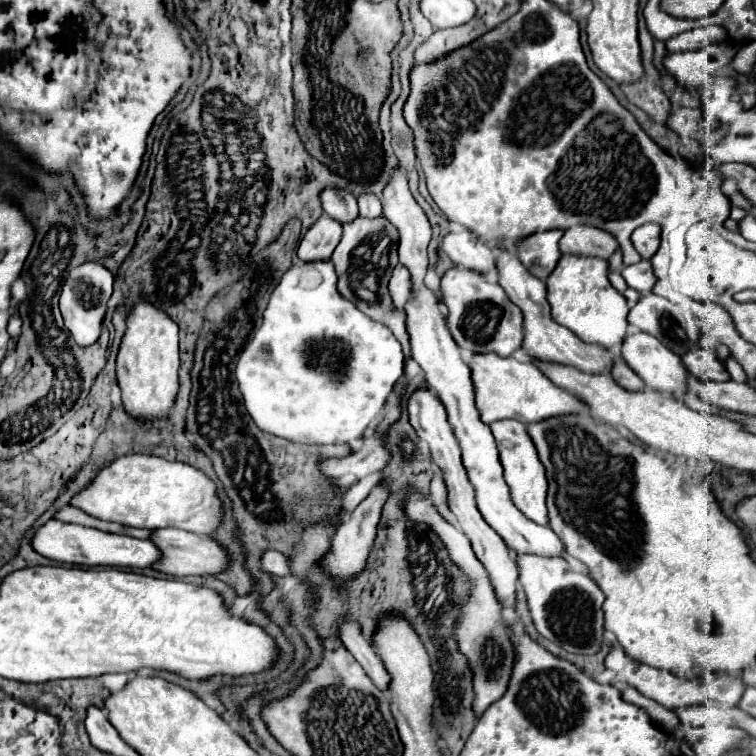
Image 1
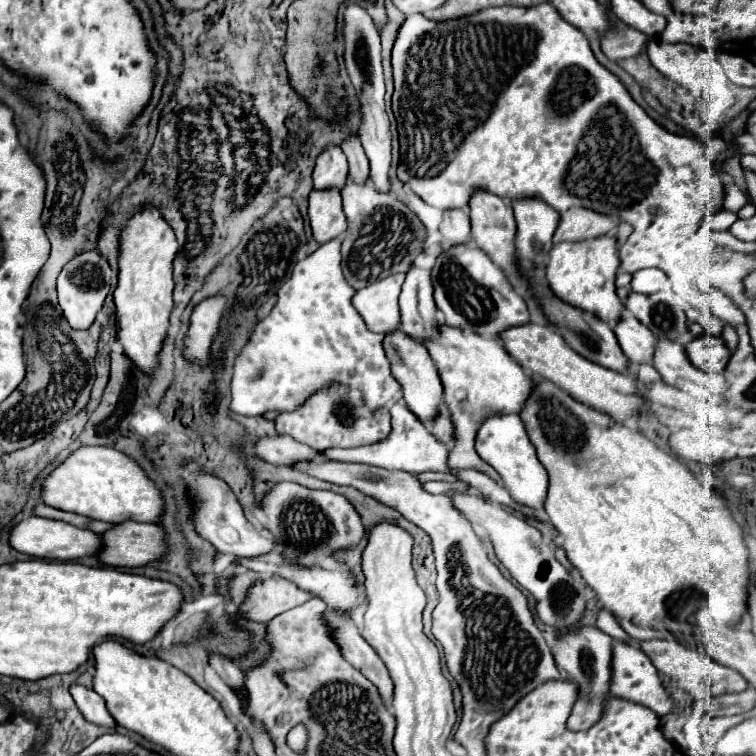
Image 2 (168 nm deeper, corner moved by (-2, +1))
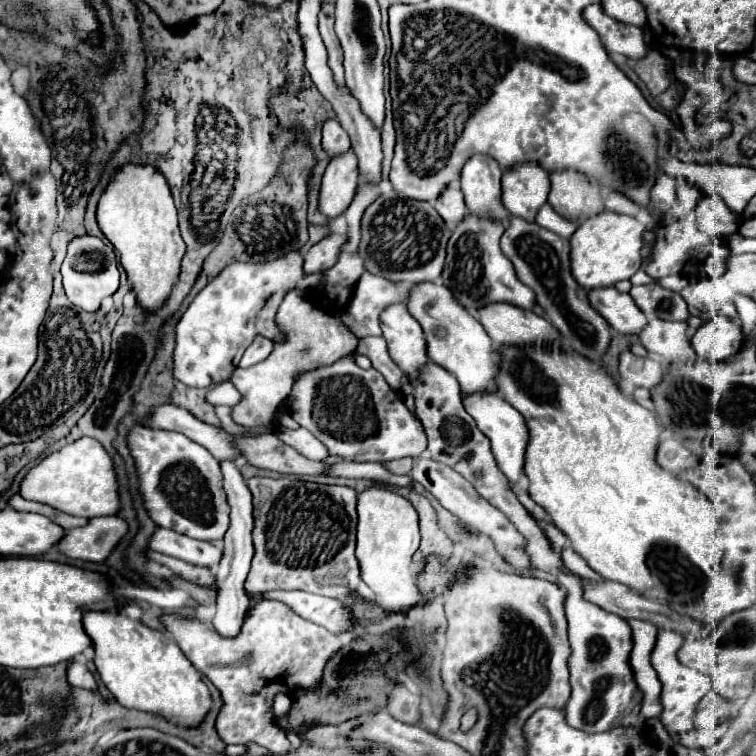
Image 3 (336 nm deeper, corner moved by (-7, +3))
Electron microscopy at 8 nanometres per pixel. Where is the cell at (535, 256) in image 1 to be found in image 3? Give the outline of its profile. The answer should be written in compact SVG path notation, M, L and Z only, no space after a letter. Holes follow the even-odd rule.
M521 162L501 176L501 204L511 216L535 220L537 210L547 202L549 174L539 162Z

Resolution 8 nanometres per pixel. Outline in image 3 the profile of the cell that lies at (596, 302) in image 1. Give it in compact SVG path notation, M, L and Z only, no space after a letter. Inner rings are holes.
M643 208L639 216L625 216L603 210L601 214L587 218L571 236L571 270L577 282L591 290L599 286L613 286L619 280L629 280L641 268L643 232L650 221Z

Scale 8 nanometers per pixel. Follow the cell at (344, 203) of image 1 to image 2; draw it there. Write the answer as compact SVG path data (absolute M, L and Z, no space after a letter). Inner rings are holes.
M330 148L324 150L314 168L314 190L328 190L328 188L338 188L340 192L344 190L348 176L348 162L346 156L340 148Z

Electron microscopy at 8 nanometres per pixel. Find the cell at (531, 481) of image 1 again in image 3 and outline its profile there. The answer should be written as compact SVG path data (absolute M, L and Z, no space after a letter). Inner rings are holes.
M475 392L463 398L463 406L467 410L467 414L471 414L471 418L477 422L479 430L483 430L483 434L491 440L491 450L493 456L501 468L501 472L509 478L509 480L519 480L523 474L523 462L525 462L525 446L527 446L527 426L525 426L525 418L513 408L509 406L509 402L505 402L501 398L501 394L497 392Z

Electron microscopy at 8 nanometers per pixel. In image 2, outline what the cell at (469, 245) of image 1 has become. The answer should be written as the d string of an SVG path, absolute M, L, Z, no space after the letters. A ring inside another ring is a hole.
M448 210L440 224L440 234L450 246L470 242L470 216L464 210Z

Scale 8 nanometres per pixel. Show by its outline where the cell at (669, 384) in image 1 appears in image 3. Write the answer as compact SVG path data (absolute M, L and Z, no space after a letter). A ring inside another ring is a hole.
M615 286L587 292L589 304L609 322L609 326L621 334L639 334L647 318L641 314L629 294L619 292Z

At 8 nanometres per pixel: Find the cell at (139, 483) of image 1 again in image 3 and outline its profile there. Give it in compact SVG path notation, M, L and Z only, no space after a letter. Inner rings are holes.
M79 438L61 450L45 456L21 480L19 494L25 500L49 504L71 516L115 516L119 510L117 480L109 454L95 438Z

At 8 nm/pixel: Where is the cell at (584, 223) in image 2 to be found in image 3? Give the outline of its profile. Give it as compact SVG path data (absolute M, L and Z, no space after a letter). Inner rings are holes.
M559 170L549 174L549 204L565 218L583 218L603 210L599 184L575 170Z

